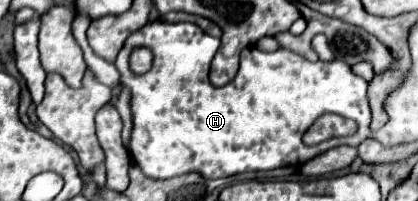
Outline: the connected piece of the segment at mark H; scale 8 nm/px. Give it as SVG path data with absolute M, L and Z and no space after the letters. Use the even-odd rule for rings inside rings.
M158 19L158 21L154 21L154 23L144 25L142 29L134 31L134 33L126 39L124 47L120 49L120 53L118 53L114 65L116 65L118 73L120 73L120 85L124 85L124 87L130 89L132 133L130 133L130 145L128 145L128 147L130 147L132 159L136 159L136 165L140 167L140 171L142 171L148 179L170 179L170 177L178 177L178 175L184 175L184 173L200 173L200 175L204 175L204 179L220 179L220 177L230 177L230 175L236 175L236 173L246 173L246 171L268 171L268 169L278 169L278 167L284 167L284 165L302 165L302 163L306 163L306 159L312 159L314 155L318 155L318 153L322 153L322 151L326 151L326 149L330 149L330 147L334 147L334 145L354 145L354 147L356 147L362 139L372 137L372 133L370 133L370 129L368 129L368 125L370 125L370 107L368 107L368 99L366 99L366 81L364 81L362 77L354 75L348 63L338 61L338 59L336 59L336 61L316 61L316 63L310 63L310 61L306 61L302 55L296 55L296 53L292 53L292 51L288 51L288 49L278 49L278 51L274 51L274 53L264 53L264 51L260 51L258 47L246 47L246 49L242 49L242 53L240 53L240 69L238 69L236 77L234 77L228 85L224 85L224 87L214 87L214 85L210 85L210 81L208 81L208 69L210 69L210 61L212 61L214 53L218 51L218 47L220 47L220 41L218 41L216 37L210 37L208 33L204 33L204 31L202 31L198 25L194 25L194 23L166 23L166 21L160 21L160 19ZM140 45L148 47L148 49L154 53L154 65L152 65L152 69L150 69L148 73L144 73L144 75L132 75L132 73L128 71L128 55L130 55L130 49L132 49L132 47L140 47ZM324 113L338 113L338 115L342 115L342 117L348 117L348 119L356 121L358 131L356 131L354 135L350 135L350 137L328 139L328 141L318 143L318 145L312 145L312 147L304 145L304 141L302 141L304 131L316 121L316 117L320 117L320 115L324 115Z

